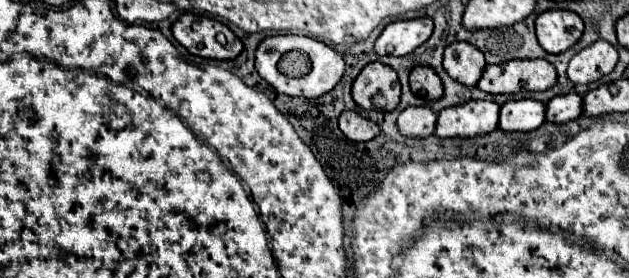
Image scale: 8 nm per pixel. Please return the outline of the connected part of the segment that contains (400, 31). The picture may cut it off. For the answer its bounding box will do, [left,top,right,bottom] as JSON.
[375,19,433,55]

